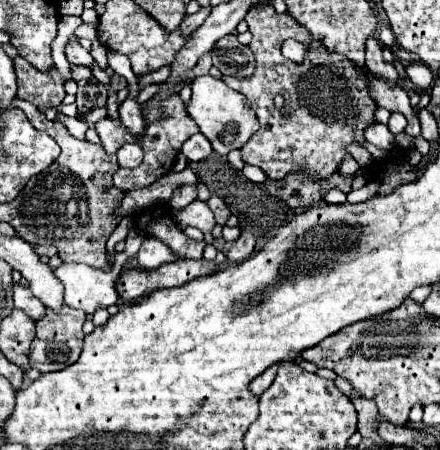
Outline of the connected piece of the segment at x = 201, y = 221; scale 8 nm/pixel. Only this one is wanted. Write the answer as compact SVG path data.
M195 199L193 203L189 203L183 209L171 209L171 215L173 215L173 221L177 223L179 229L197 227L199 231L207 233L215 225L215 219L213 219L213 213L211 213L209 205L199 201L199 199Z

